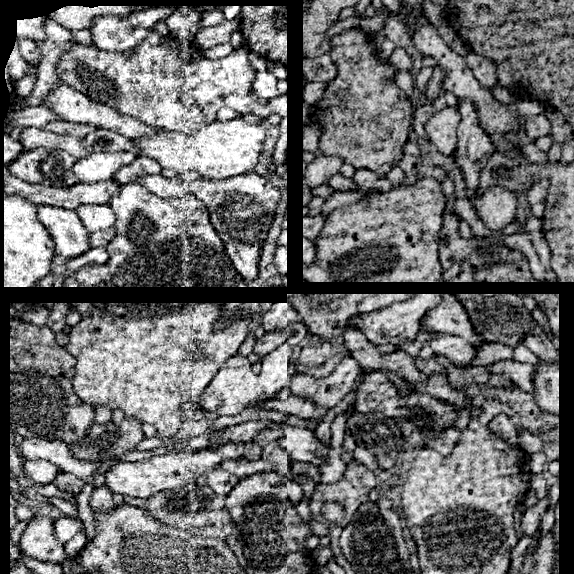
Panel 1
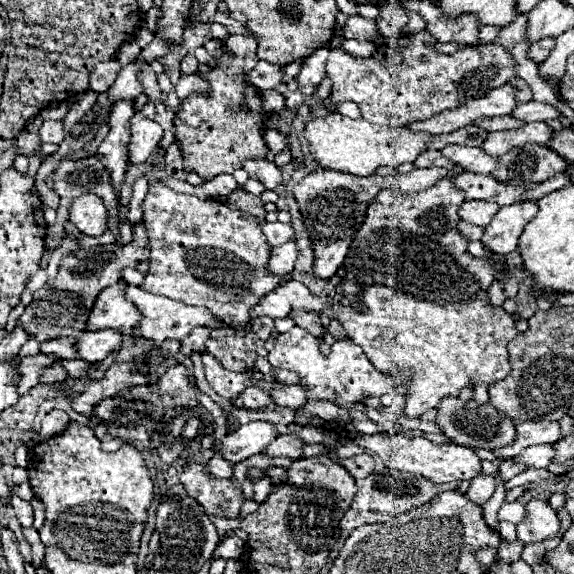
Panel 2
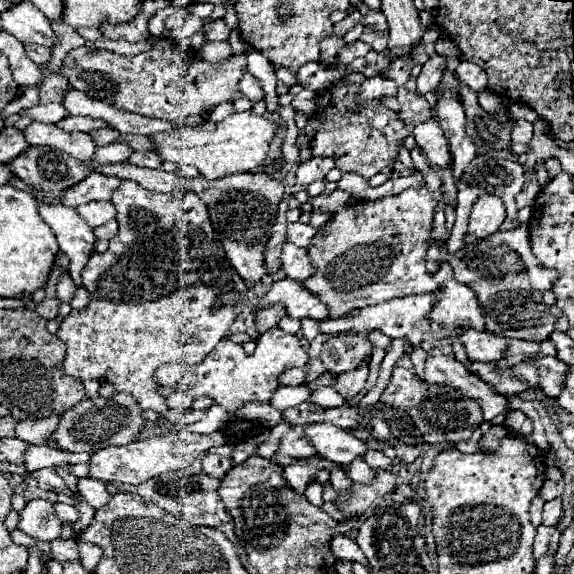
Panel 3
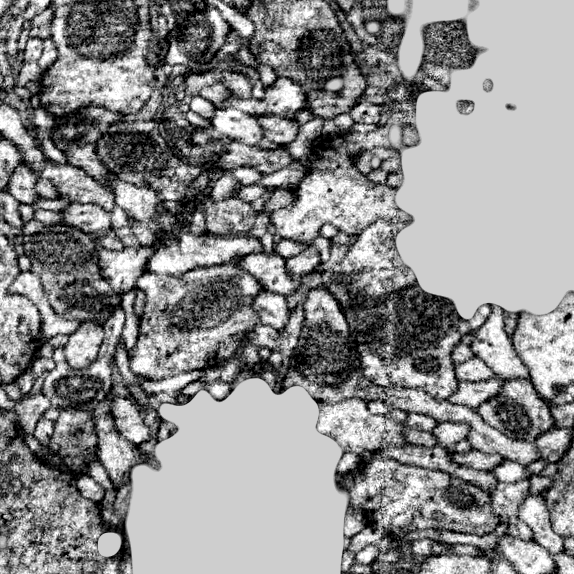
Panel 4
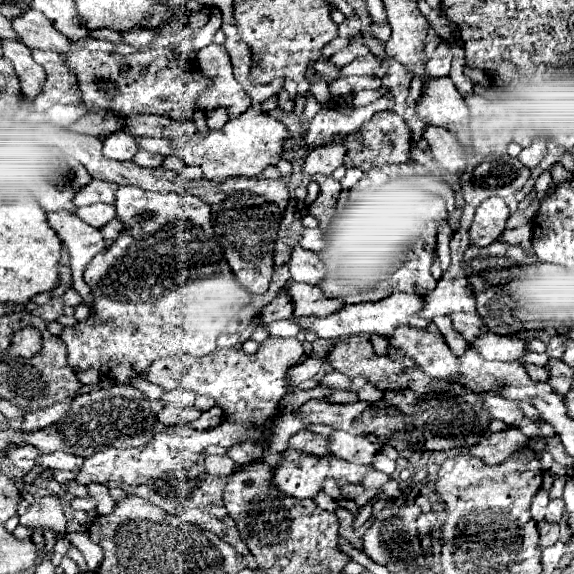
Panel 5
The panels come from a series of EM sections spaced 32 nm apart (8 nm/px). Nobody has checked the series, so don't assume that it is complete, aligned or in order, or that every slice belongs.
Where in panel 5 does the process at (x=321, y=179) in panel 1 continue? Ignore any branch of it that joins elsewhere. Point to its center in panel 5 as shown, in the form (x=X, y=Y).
(x=323, y=160)

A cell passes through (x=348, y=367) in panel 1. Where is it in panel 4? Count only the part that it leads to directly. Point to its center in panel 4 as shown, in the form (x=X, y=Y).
(x=225, y=186)

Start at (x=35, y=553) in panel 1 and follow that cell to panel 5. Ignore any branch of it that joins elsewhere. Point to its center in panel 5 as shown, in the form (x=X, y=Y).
(x=49, y=512)

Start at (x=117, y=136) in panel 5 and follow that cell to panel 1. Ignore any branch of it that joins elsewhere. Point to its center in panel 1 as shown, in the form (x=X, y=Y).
(x=100, y=168)

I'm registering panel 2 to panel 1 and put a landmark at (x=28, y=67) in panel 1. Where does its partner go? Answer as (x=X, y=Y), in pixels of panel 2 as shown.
(x=548, y=61)

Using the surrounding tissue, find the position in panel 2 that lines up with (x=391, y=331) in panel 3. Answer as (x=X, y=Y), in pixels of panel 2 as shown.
(x=182, y=331)

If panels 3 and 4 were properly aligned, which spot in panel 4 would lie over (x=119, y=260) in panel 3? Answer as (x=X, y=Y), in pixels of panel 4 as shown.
(x=453, y=323)

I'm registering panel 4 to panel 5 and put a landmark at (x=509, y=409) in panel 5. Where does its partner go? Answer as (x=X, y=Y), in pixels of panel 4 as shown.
(x=72, y=154)

